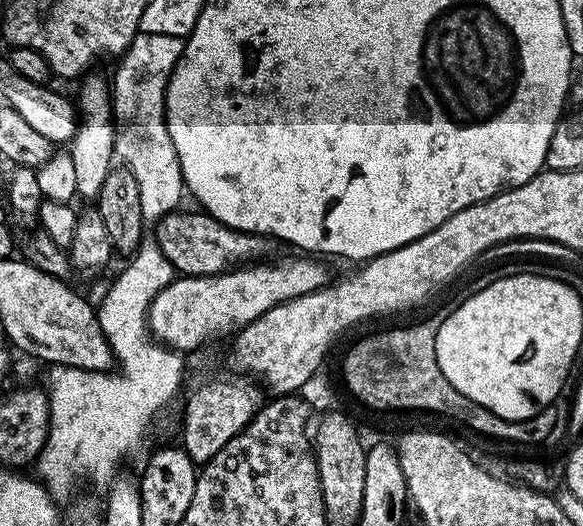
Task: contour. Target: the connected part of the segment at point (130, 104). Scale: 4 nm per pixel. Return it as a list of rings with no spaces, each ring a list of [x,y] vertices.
[[[140,31],[118,61],[119,68],[113,78],[114,109],[125,118],[137,120],[143,136],[133,140],[118,141],[116,155],[131,169],[137,180],[141,197],[144,223],[155,224],[163,216],[176,211],[185,196],[183,175],[166,123],[167,84],[176,63],[183,56],[186,41],[179,36],[149,34]]]

